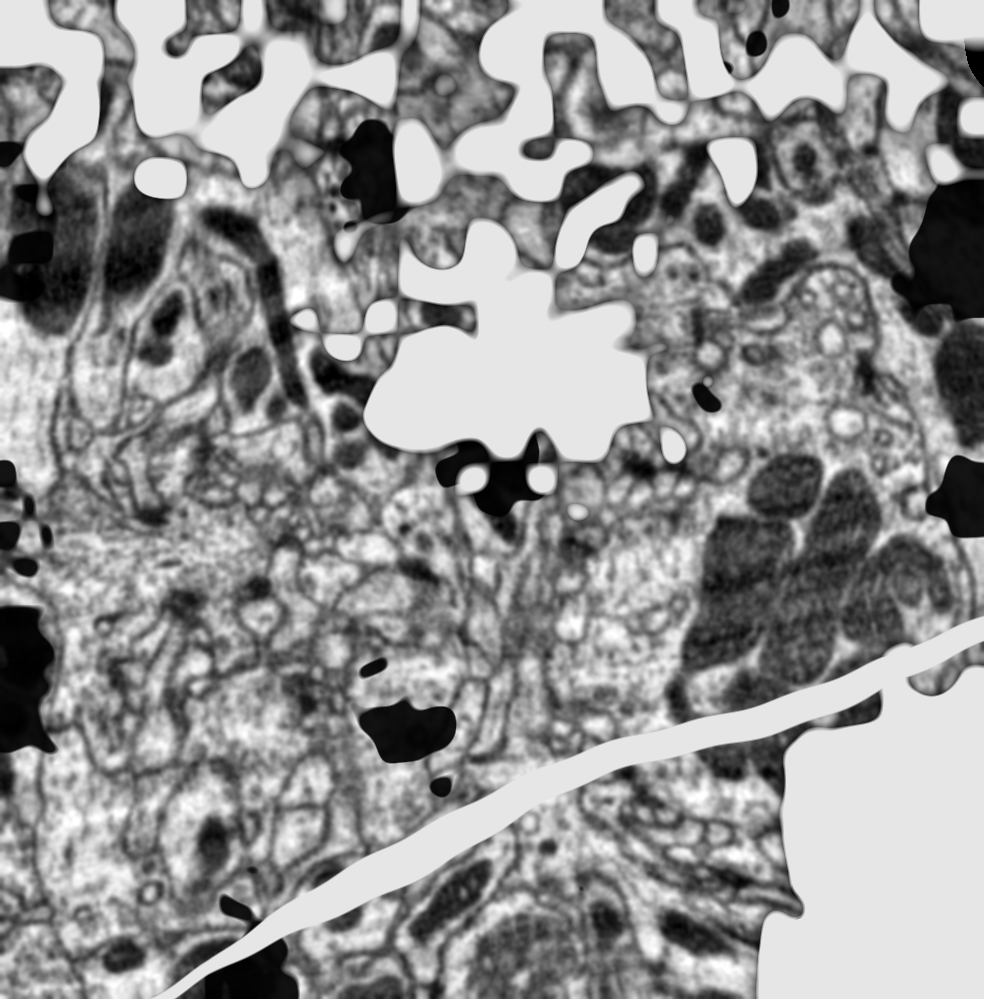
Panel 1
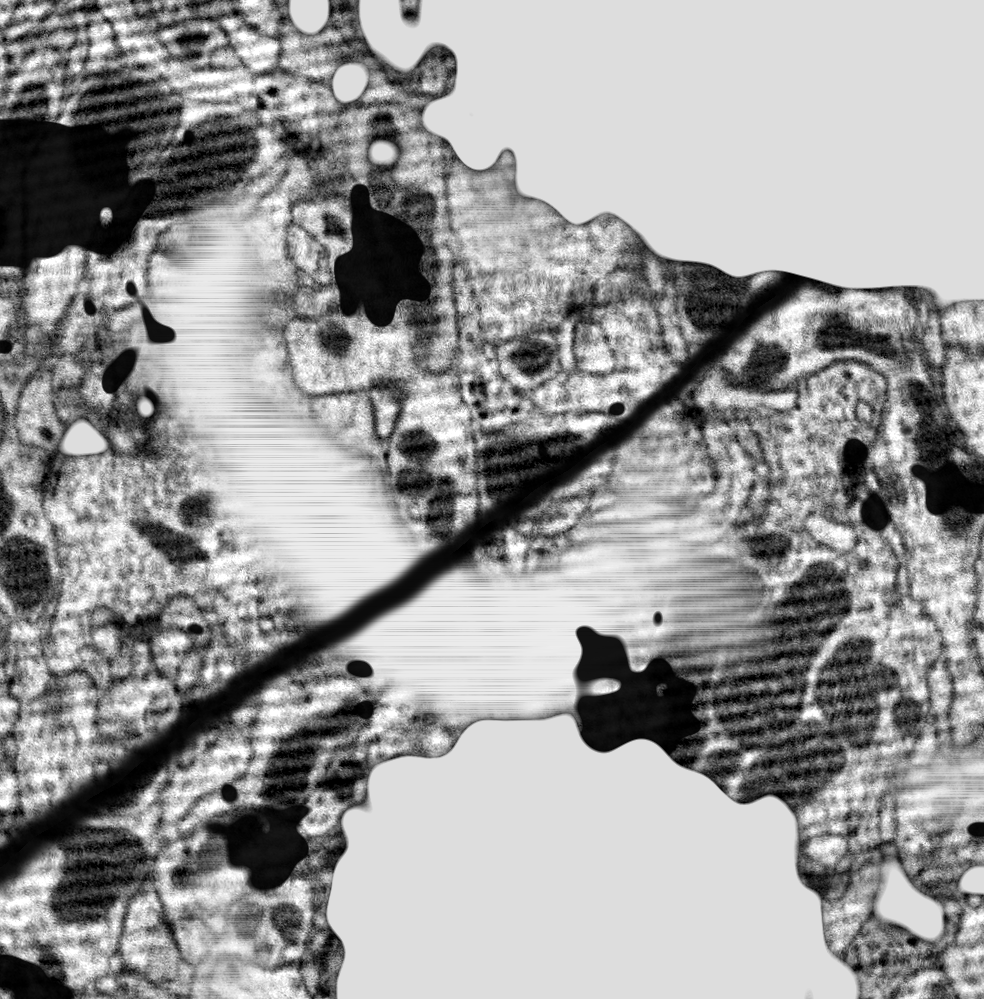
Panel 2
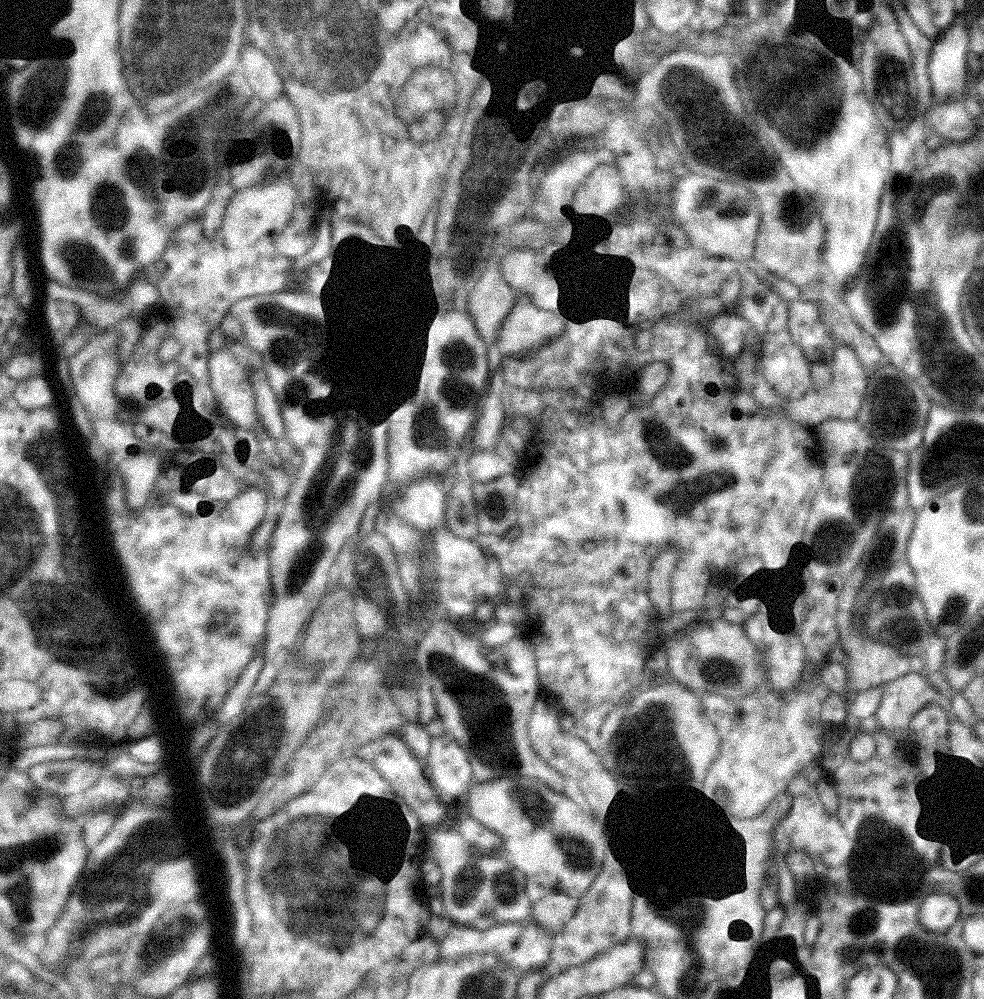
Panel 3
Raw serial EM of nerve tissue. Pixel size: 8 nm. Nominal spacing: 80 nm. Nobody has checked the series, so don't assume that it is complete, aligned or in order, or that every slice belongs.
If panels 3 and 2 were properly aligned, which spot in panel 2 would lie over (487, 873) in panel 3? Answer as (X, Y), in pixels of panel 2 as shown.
(270, 909)

